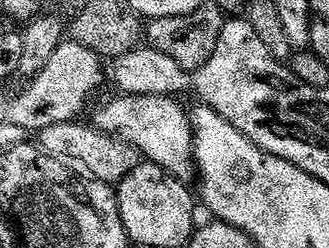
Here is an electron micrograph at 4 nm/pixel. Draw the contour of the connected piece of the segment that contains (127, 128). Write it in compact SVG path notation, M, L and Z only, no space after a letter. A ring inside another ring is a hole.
M168 95L117 97L96 113L94 126L134 144L146 160L165 168L175 178L192 182L197 171L194 163L194 124L190 112L179 103L180 100Z

